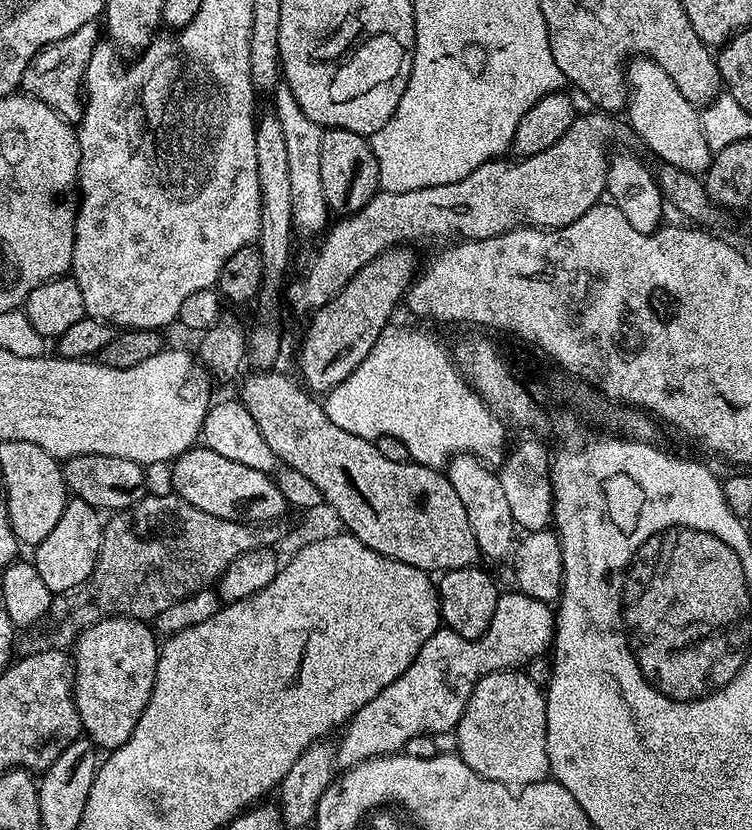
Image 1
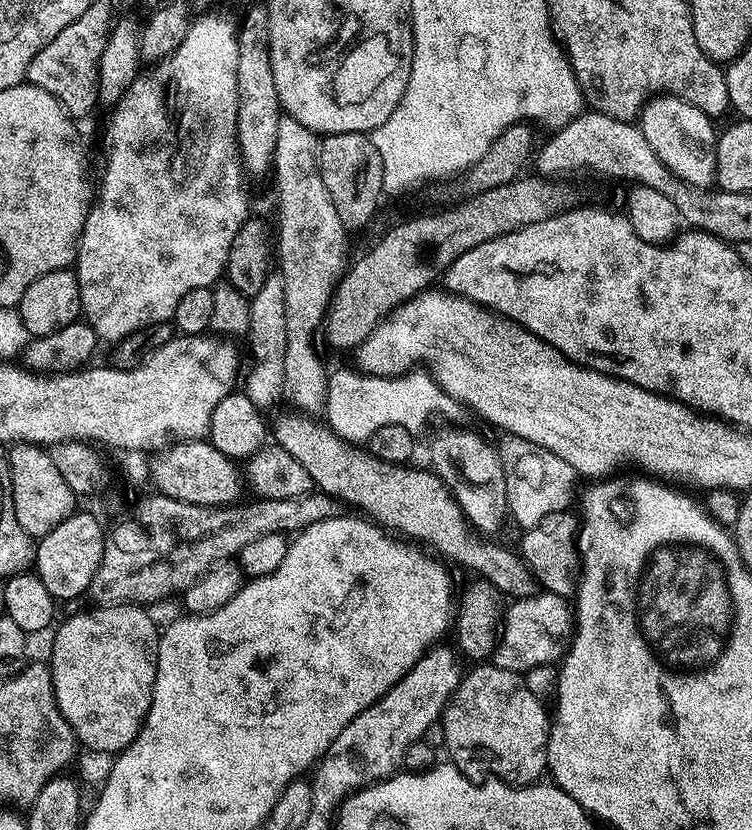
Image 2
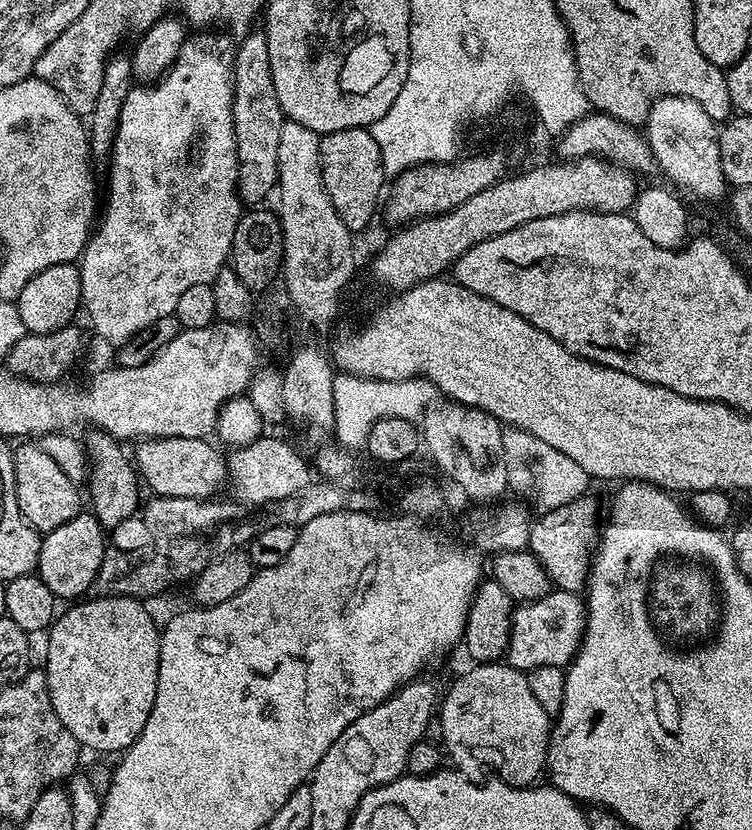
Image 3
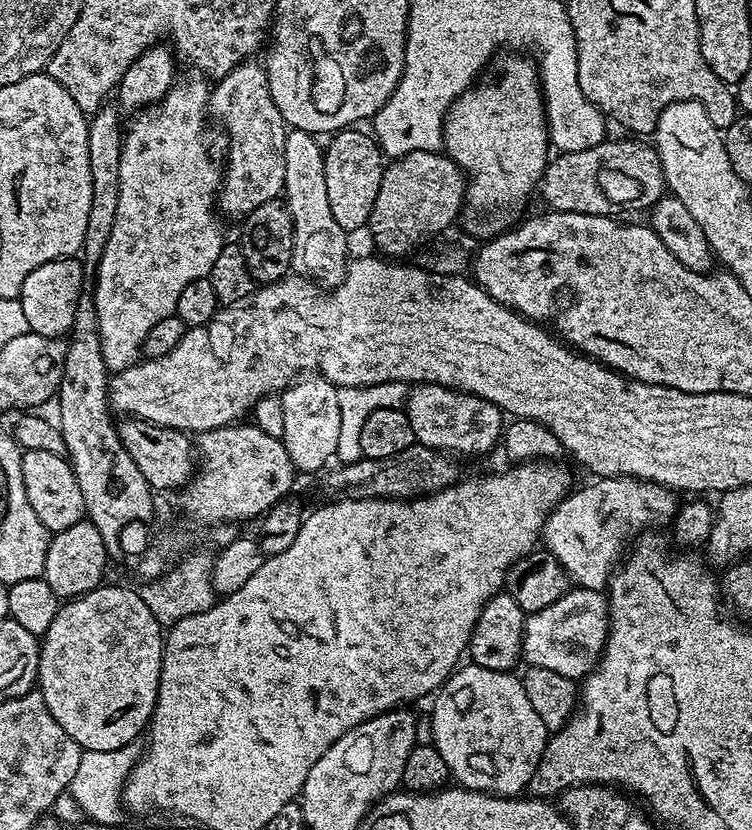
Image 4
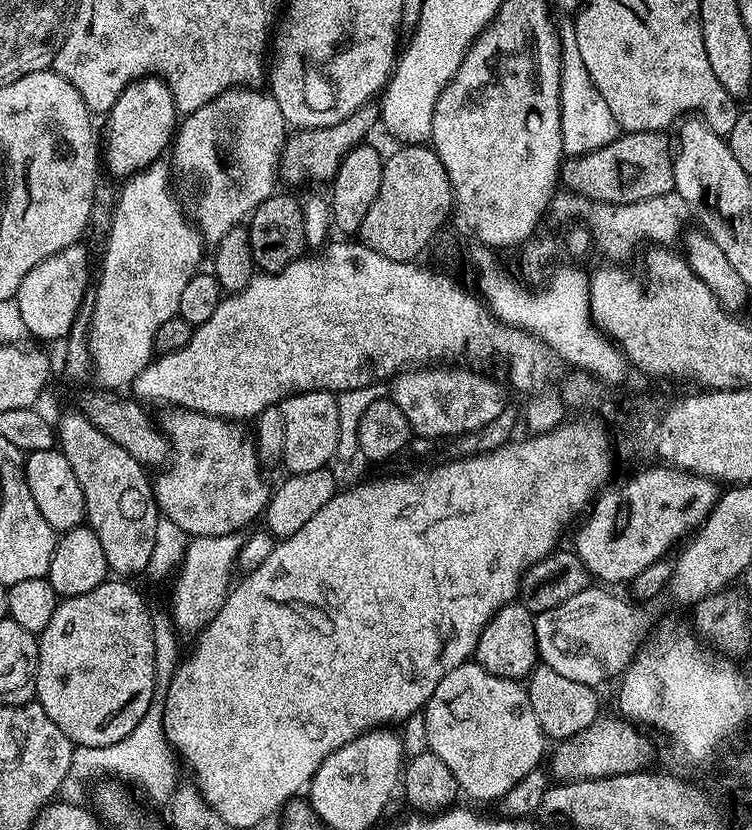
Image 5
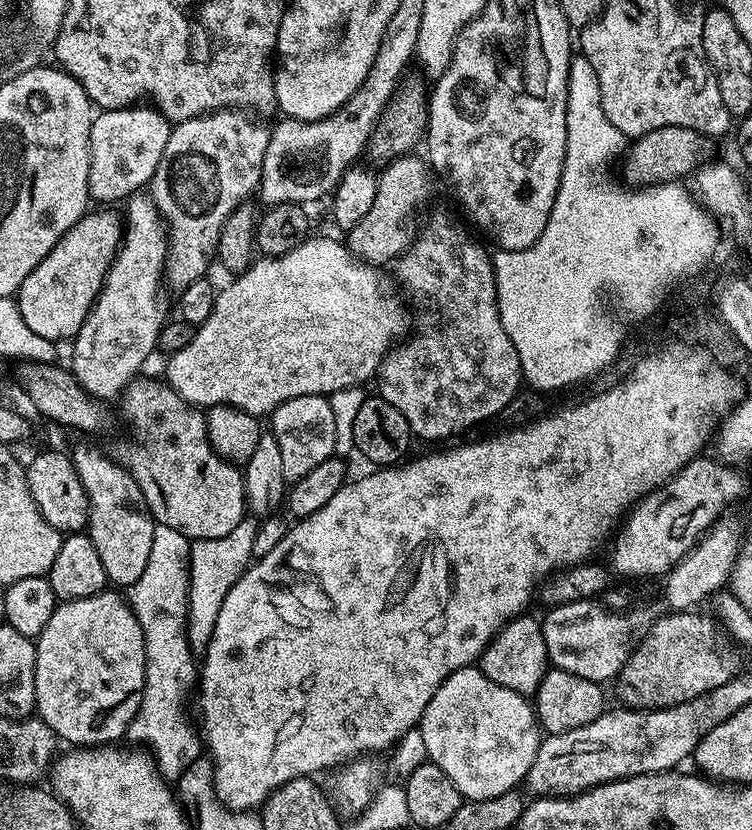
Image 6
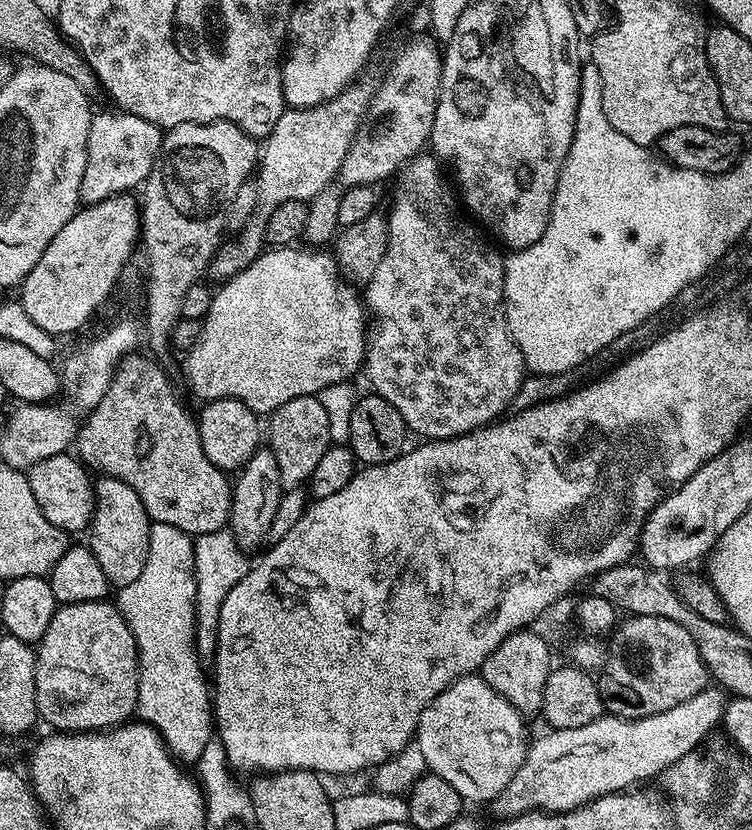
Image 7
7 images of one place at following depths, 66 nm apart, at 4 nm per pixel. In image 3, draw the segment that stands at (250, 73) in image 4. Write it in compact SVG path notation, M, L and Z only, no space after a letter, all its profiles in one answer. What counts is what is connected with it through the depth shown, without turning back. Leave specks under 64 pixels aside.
M252 30L243 37L244 40L236 48L234 56L234 75L232 77L232 117L236 127L236 149L240 159L240 182L238 191L245 205L256 206L268 195L273 195L278 184L278 134L286 119L280 109L278 94L274 94L274 78L270 74L270 54L266 34L262 30Z

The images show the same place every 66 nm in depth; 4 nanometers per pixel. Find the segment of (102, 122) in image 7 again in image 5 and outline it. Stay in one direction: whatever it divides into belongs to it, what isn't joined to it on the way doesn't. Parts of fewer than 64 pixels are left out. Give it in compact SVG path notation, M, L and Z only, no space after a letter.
M139 76L122 94L118 102L106 114L108 129L102 140L102 164L108 167L112 176L127 178L135 172L141 172L150 164L161 159L162 152L167 153L178 127L176 103L168 89L168 83L159 76Z

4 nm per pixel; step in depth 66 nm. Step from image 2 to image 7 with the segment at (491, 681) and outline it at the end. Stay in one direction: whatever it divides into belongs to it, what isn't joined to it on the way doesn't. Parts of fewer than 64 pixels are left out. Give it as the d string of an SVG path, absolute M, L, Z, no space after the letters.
M473 674L458 678L446 690L442 690L442 694L438 694L438 698L434 698L426 710L422 710L414 742L422 750L422 758L426 758L428 772L446 778L446 782L458 790L465 802L492 802L506 790L527 756L530 737L524 733L524 724L526 720L520 711L510 706L510 702L506 702L506 698L502 698L502 694L498 694L498 690L489 686L479 674Z

